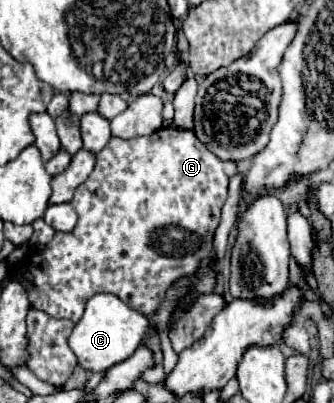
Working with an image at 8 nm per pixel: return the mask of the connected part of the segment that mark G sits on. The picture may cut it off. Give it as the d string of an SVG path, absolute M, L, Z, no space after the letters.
M161 127L159 131L147 135L147 137L135 137L135 139L119 139L119 137L111 137L107 147L97 155L97 163L93 173L89 175L89 179L85 183L81 183L75 189L75 197L71 201L71 205L75 207L79 221L75 225L73 231L69 233L57 233L53 241L47 243L47 247L39 253L29 253L27 259L21 263L23 269L33 273L33 285L29 285L27 281L23 281L23 285L29 291L29 301L35 309L41 309L45 313L49 313L51 317L57 319L71 319L71 321L79 321L85 309L85 303L97 295L97 293L115 293L117 297L121 297L129 307L133 307L135 311L143 313L143 315L151 315L159 303L165 297L165 291L183 275L191 275L199 269L201 263L207 261L207 257L211 255L211 243L213 243L213 235L215 229L219 227L221 221L221 207L227 199L227 183L231 179L231 175L237 173L237 163L235 161L223 161L219 157L215 157L215 153L211 153L197 137L195 131L185 131L185 129L177 129L177 127Z

